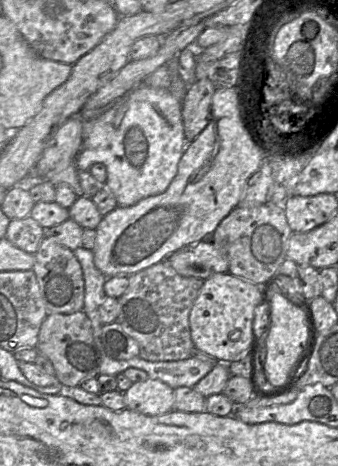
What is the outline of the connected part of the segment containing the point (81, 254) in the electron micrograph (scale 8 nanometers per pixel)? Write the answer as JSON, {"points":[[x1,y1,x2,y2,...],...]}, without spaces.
{"points":[[79,247,73,252,83,271,85,286,83,311,95,327,101,327,99,307,107,296,104,292,104,284,108,277,96,267,92,250]]}

